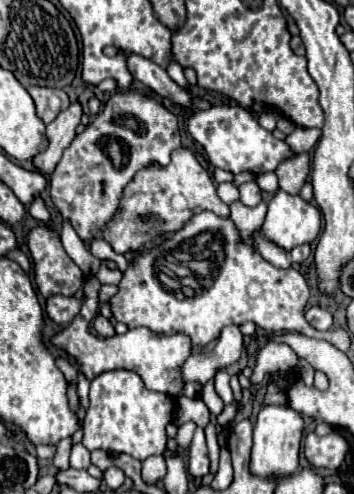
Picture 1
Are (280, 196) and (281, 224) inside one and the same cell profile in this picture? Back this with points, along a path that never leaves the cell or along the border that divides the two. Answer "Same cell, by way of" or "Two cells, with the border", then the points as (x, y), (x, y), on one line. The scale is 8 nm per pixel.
Same cell, by way of (279, 210)

